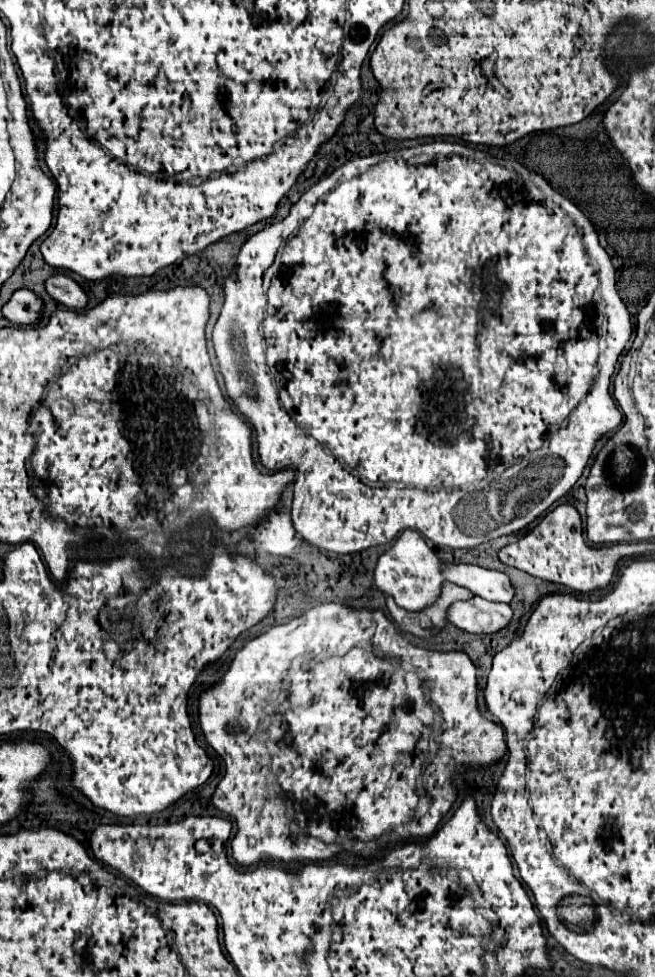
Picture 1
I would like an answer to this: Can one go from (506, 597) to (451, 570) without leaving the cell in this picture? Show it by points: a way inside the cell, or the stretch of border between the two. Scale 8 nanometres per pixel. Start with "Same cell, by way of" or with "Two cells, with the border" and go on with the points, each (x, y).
Same cell, by way of (487, 583)

